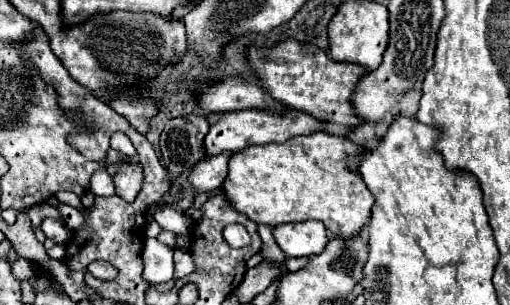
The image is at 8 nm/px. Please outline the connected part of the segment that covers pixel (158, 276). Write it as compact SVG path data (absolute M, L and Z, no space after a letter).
M147 238L143 246L143 278L147 282L167 282L173 278L173 250L157 238Z

